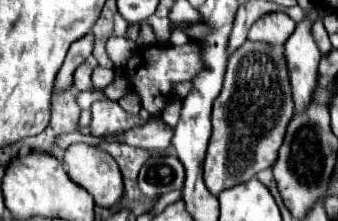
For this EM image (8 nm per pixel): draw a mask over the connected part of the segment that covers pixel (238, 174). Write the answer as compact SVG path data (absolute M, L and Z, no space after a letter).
M243 43L229 57L223 89L213 103L213 133L203 165L203 181L213 195L249 181L259 171L273 167L283 133L293 117L293 99L287 79L283 47Z

